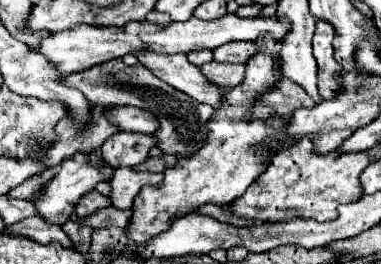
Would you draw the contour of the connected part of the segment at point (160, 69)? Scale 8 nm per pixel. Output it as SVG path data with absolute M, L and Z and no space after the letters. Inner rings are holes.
M137 51L135 57L141 65L149 67L153 75L163 79L171 87L187 93L195 101L207 103L211 107L219 105L223 89L209 85L199 67L191 65L185 55L153 55L153 51Z

